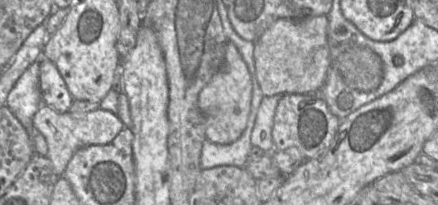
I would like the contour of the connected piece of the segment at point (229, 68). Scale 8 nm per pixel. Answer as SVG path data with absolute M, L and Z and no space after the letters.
M228 40L222 67L198 95L198 105L206 119L206 140L224 145L233 143L241 136L251 109L252 88L247 65L234 43Z

